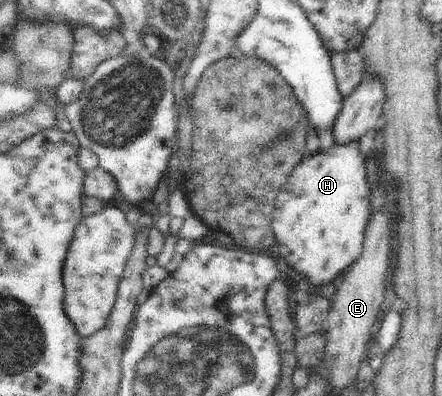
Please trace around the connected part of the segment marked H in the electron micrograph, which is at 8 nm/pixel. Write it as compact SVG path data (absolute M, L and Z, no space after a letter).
M336 143L330 151L306 158L284 187L273 221L277 251L284 268L301 274L311 289L340 283L346 271L360 261L365 250L364 235L372 219L372 187L368 181L368 159L364 157L360 143L341 146Z

